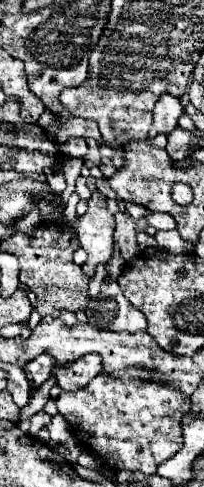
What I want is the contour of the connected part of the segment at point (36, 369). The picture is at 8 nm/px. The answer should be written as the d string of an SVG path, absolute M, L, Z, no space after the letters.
M42 353L42 355L38 355L34 361L30 361L28 365L26 365L26 371L30 373L30 377L32 377L32 387L34 389L38 389L48 377L50 377L50 369L56 365L56 361L50 357L50 355L46 355L46 353Z

